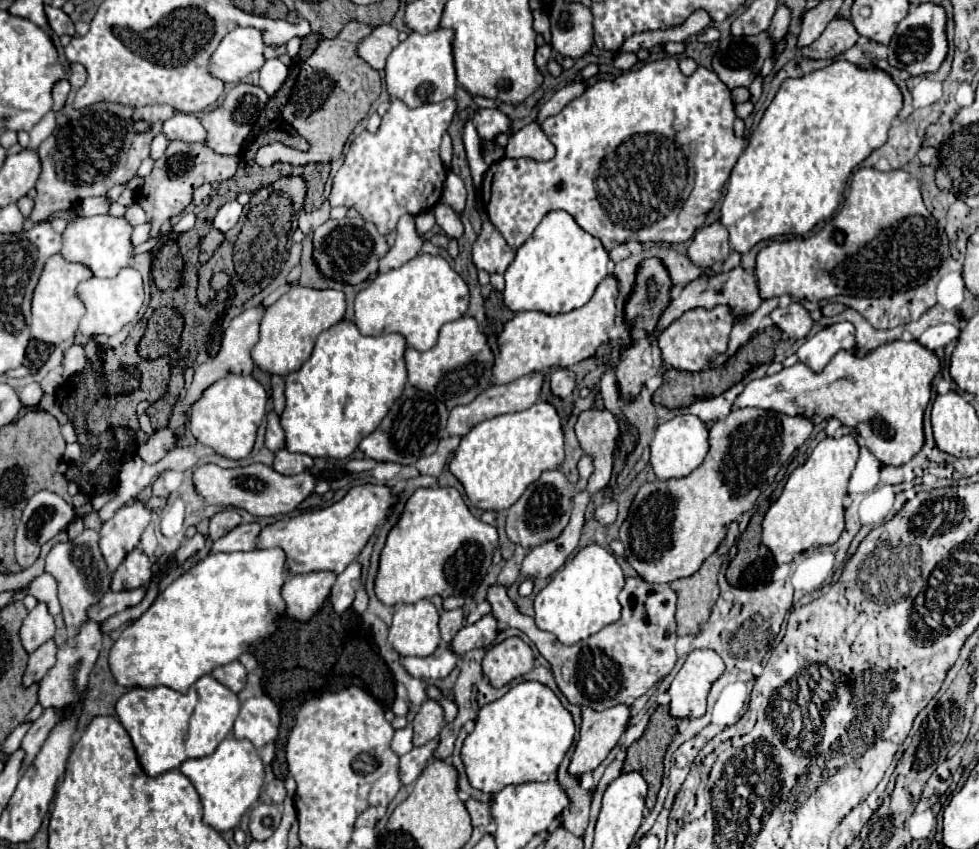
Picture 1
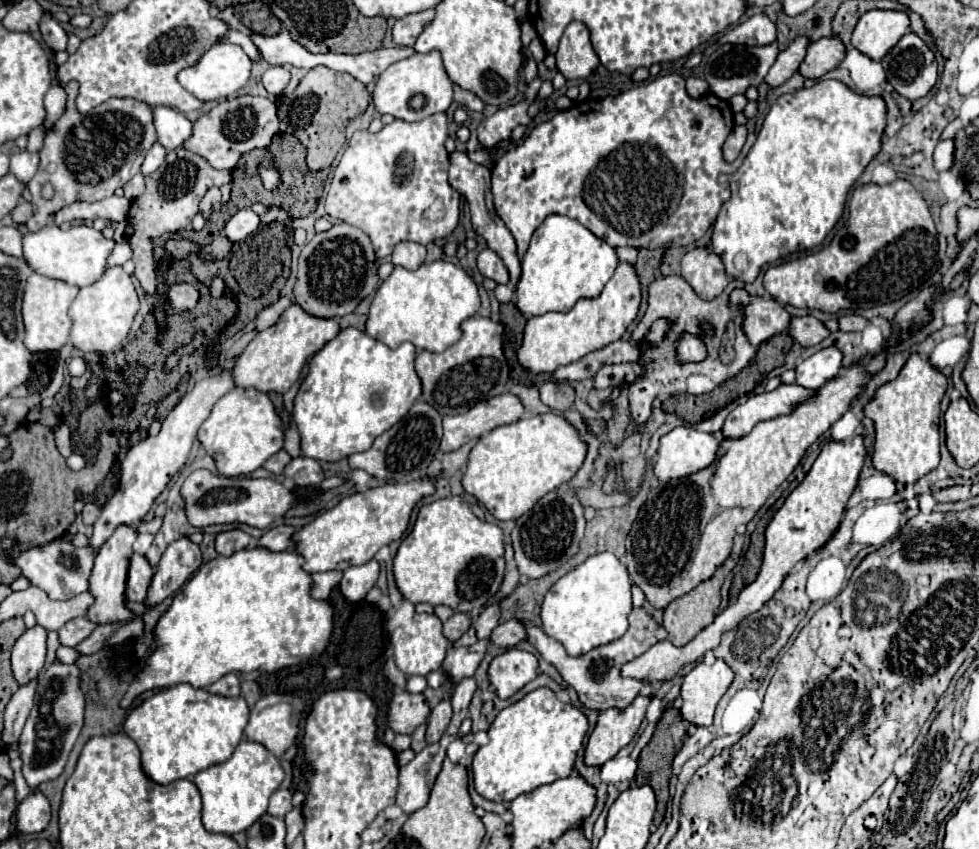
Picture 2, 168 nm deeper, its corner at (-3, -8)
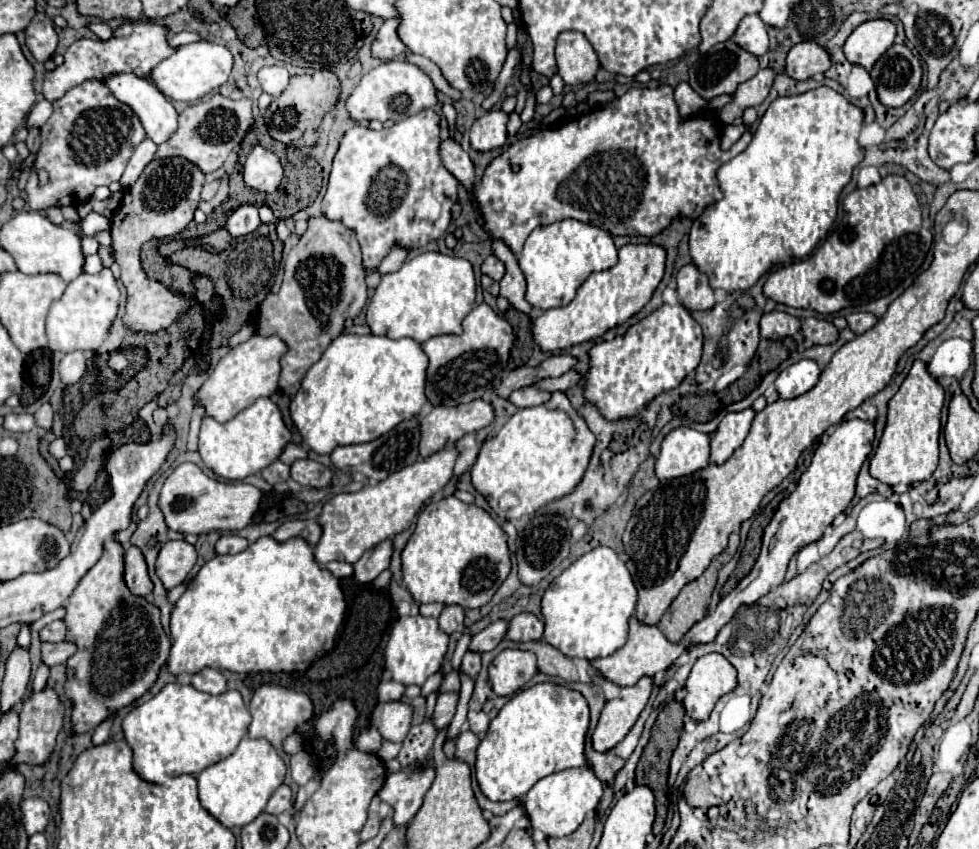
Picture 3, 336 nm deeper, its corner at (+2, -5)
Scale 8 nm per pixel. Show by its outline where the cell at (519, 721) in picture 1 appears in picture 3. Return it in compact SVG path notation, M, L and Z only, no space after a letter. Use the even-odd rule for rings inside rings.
M535 684L517 692L491 726L477 748L475 776L489 800L517 800L541 778L585 766L585 734L589 730L589 706L579 692L557 684Z

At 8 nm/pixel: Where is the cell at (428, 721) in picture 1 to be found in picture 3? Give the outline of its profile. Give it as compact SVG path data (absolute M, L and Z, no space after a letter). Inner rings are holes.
M455 692L439 694L439 698L437 698L437 706L435 706L435 710L433 710L433 718L431 718L437 730L449 726L449 722L451 722L453 716L455 716L455 706L457 706L457 702L459 702L459 694L455 694Z

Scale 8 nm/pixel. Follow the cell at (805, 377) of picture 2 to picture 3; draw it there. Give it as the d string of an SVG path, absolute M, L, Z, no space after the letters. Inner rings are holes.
M799 360L785 368L775 380L775 388L781 398L795 398L811 390L821 376L821 366L815 360Z

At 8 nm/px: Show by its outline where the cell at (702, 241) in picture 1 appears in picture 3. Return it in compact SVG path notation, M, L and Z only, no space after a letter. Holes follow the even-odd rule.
M685 264L677 272L677 294L687 310L709 310L715 304L709 276L695 264Z

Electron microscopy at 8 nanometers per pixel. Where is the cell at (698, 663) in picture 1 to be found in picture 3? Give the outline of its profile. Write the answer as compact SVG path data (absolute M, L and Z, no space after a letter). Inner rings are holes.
M721 654L701 656L685 682L687 696L683 700L687 716L701 722L707 720L715 702L737 686L737 672L731 662Z

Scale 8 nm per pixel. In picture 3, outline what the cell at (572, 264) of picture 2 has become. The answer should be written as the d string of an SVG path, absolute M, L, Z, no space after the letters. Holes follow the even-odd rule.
M561 220L549 226L537 226L529 234L519 256L519 266L527 280L525 300L537 310L567 306L573 300L577 288L593 270L611 268L615 262L617 248L613 244L613 238L597 226L579 220Z

